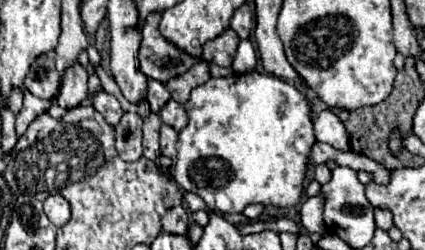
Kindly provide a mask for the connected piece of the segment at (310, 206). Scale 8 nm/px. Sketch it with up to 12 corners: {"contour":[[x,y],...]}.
{"contour":[[324,196],[308,198],[302,208],[302,226],[324,232]]}

